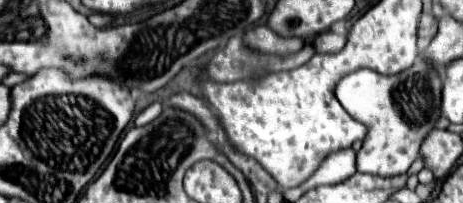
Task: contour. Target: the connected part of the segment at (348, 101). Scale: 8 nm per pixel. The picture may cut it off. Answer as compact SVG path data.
M419 57L413 67L397 75L381 75L371 69L359 69L341 79L335 93L343 109L347 109L347 113L355 121L367 127L363 147L357 153L357 171L361 173L373 173L381 177L405 173L411 167L411 163L419 157L419 143L423 143L423 139L431 133L437 119L441 117L441 77L435 75L431 63L423 63L423 57Z

